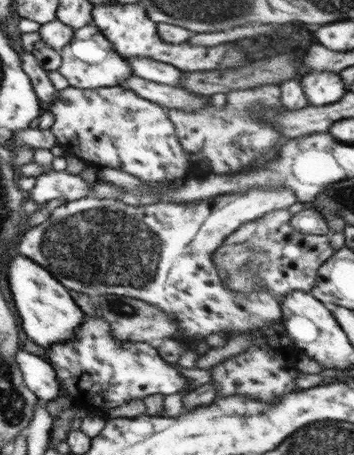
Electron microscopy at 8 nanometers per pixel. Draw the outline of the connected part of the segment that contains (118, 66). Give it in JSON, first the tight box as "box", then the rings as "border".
{"box":[57,24,133,89],"border":[[[92,24],[74,30],[70,42],[58,53],[61,56],[61,63],[57,71],[67,80],[70,87],[91,89],[120,86],[120,84],[125,86],[125,80],[133,75],[130,65],[117,52],[114,52],[110,42]]]}

